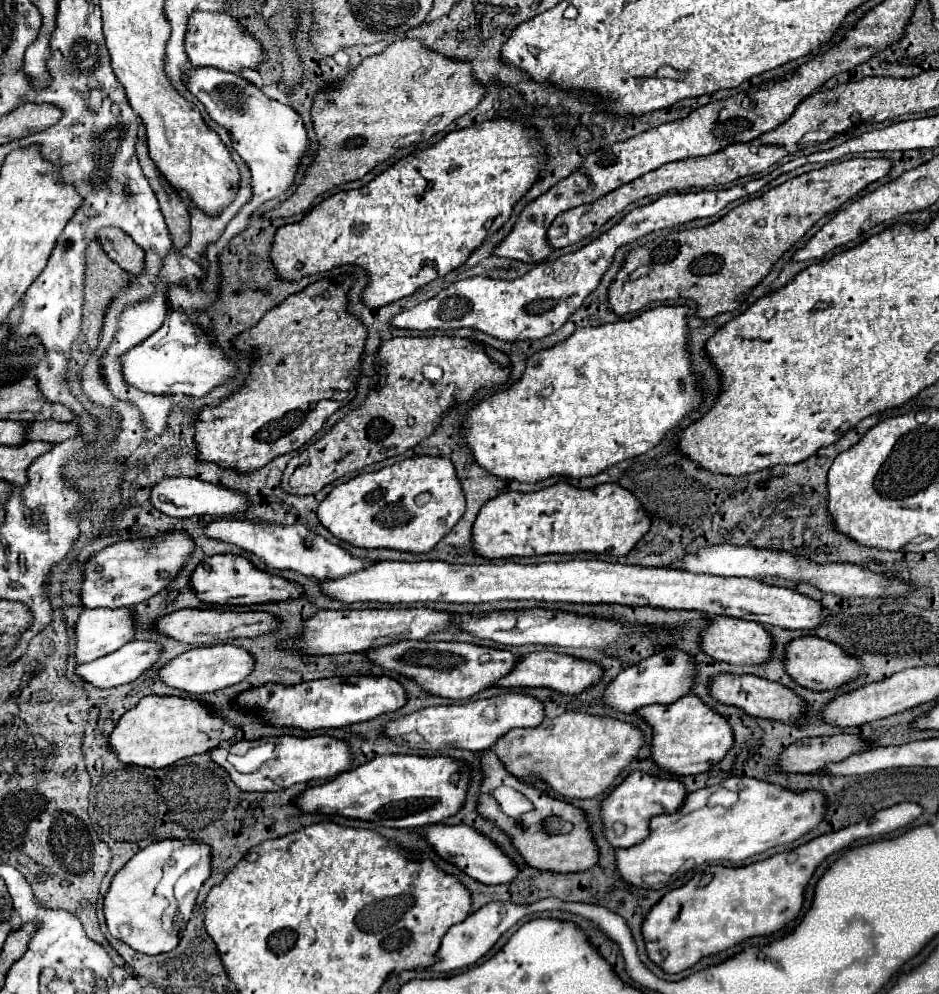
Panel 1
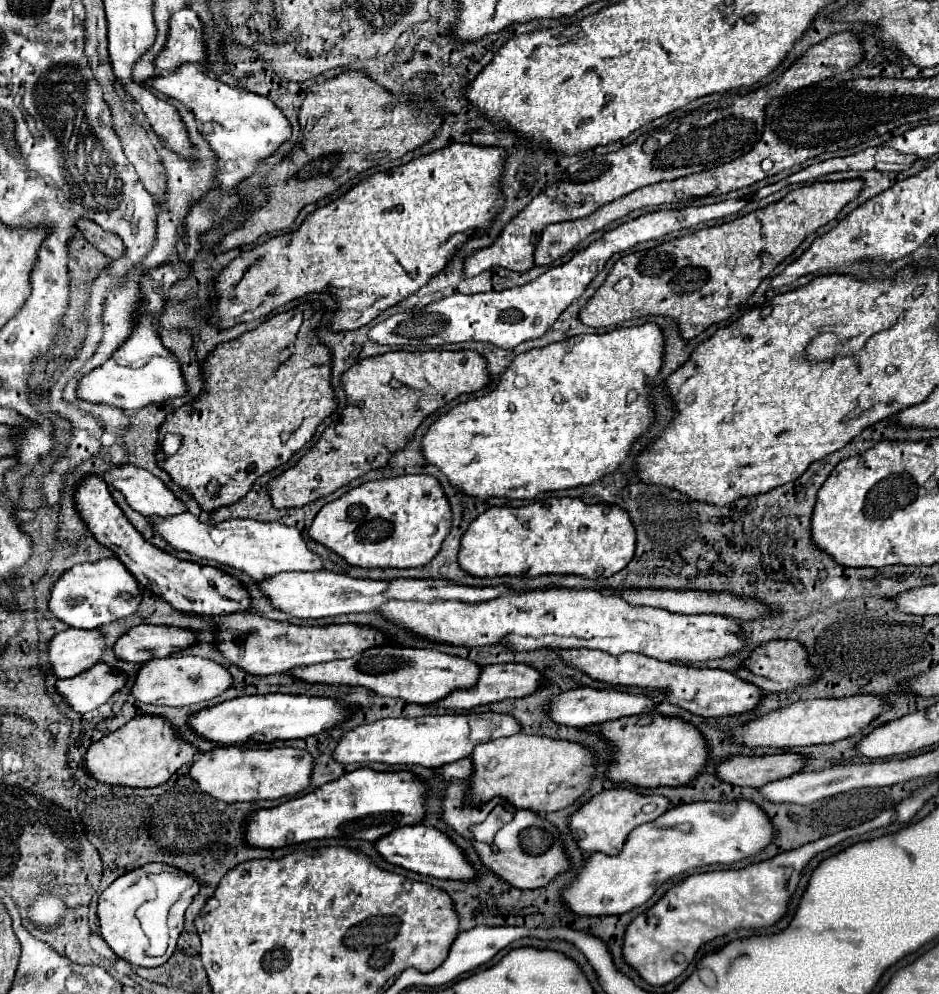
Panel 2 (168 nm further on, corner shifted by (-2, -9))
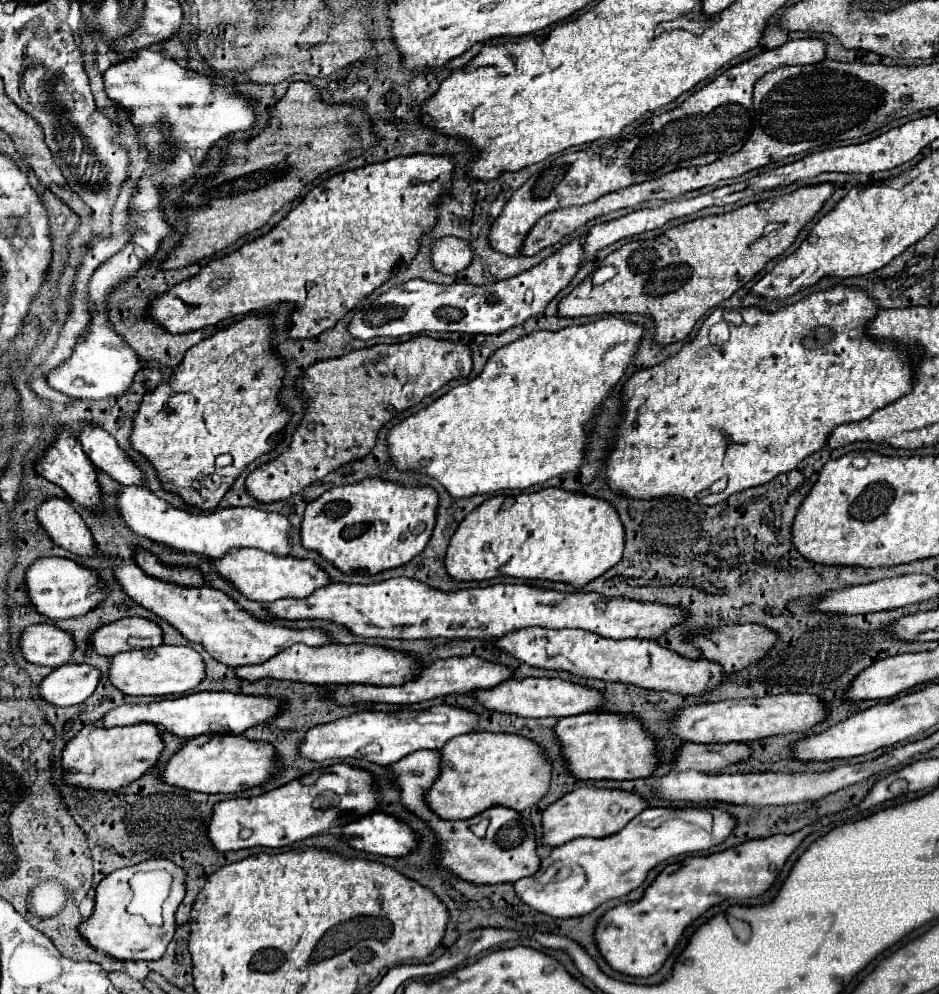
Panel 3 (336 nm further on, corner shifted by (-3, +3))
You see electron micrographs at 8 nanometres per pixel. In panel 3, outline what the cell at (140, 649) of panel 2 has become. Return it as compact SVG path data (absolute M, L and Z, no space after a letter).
M127 617L101 625L91 633L91 647L105 657L113 657L131 649L159 647L163 641L157 623L141 617Z

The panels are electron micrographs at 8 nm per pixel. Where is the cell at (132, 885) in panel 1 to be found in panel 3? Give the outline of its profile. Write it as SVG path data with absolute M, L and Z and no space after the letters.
M145 861L145 865L149 865L149 869L165 869L173 879L171 879L171 891L169 891L169 897L165 901L165 907L163 907L163 925L161 927L153 927L153 925L147 925L143 917L139 915L129 915L125 911L127 903L129 903L129 893L131 893L131 887L129 887L129 869L119 869L111 875L107 875L99 885L97 885L97 895L95 895L95 909L93 909L93 915L89 919L85 919L81 925L79 925L79 933L85 937L85 941L103 951L105 955L117 959L117 961L157 961L163 957L169 941L173 939L173 933L175 933L175 911L177 911L177 905L179 901L183 899L183 879L185 879L185 873L175 867L173 863L167 863L167 861Z

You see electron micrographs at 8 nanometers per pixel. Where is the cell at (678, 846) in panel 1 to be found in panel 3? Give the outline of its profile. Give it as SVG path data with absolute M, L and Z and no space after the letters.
M717 807L711 809L711 815L711 831L703 831L701 827L679 819L665 819L659 827L653 827L649 821L643 819L641 813L611 837L571 839L571 843L563 843L551 849L549 857L541 859L541 867L535 875L515 881L515 893L531 909L555 919L587 915L597 905L609 899L623 897L635 887L639 887L657 863L683 853L707 851L713 845L723 843L731 835L735 819Z

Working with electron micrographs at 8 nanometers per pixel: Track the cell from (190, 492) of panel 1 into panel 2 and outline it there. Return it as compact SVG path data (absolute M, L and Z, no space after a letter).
M124 465L118 469L110 469L104 477L106 483L120 489L128 501L128 505L142 513L150 515L180 515L188 511L188 507L174 497L174 493L152 473L146 469Z

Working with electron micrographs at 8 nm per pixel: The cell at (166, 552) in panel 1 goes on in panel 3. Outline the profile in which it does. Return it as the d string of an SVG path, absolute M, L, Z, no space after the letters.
M41 557L33 561L25 571L25 591L31 605L35 605L35 609L47 619L81 617L89 613L95 605L99 605L107 595L101 589L95 571L81 567L65 557Z

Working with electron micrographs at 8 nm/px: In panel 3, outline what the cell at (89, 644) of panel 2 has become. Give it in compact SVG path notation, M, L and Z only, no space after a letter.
M31 625L21 633L19 647L29 663L61 667L73 655L73 637L55 625Z

